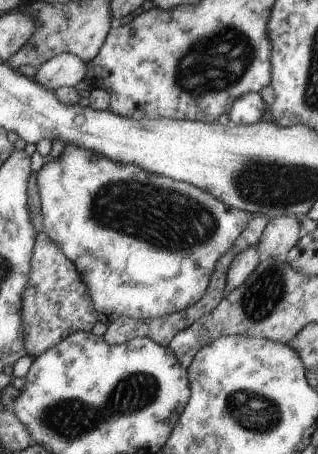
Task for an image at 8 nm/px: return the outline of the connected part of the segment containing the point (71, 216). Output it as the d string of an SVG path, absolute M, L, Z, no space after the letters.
M66 144L65 150L60 156L48 161L39 170L39 174L35 175L43 214L44 228L42 232L45 232L49 240L53 240L61 248L61 252L67 256L67 259L73 262L75 270L81 274L81 278L87 286L87 292L89 292L89 298L93 302L95 312L104 320L114 317L130 317L134 320L163 318L167 314L180 312L185 310L187 306L199 302L211 286L217 264L227 252L233 250L233 246L235 246L235 243L247 228L247 222L249 222L247 212L225 204L225 201L219 200L205 189L197 188L197 186L187 184L187 182L179 182L171 180L171 178L165 178L165 176L151 174L151 172L139 168L137 164L121 164L119 160L111 160L111 158L99 154L99 152L91 152L91 150L79 148L75 144Z

